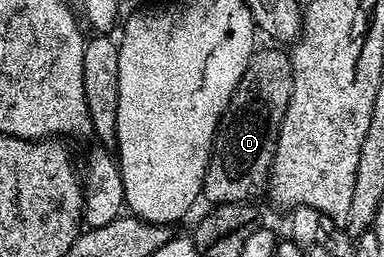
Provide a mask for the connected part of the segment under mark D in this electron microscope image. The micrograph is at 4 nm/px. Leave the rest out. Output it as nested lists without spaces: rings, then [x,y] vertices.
[[[277,46],[269,47],[273,48],[258,47],[254,51],[239,86],[233,92],[233,99],[217,124],[203,189],[204,199],[209,199],[210,205],[243,204],[266,191],[293,85],[289,52],[280,52]]]

